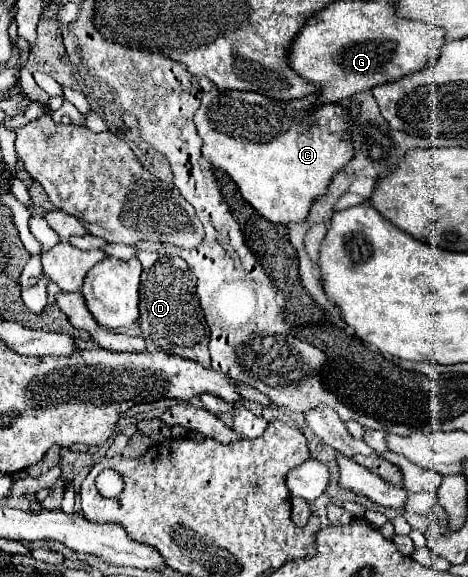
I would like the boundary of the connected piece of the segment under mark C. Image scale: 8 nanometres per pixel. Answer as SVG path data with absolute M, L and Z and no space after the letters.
M213 87L201 101L195 113L195 127L203 139L201 155L217 169L223 169L239 187L243 199L255 207L271 223L287 225L291 221L305 221L315 197L325 193L329 179L349 163L353 147L349 143L349 129L345 123L347 111L335 103L317 103L317 95L295 101L275 101L251 91L221 91Z

